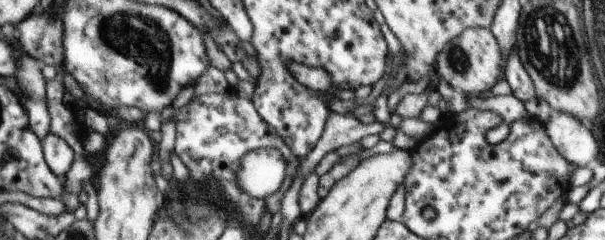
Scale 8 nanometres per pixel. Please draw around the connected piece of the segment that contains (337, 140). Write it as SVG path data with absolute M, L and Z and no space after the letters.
M331 112L320 141L316 142L316 147L306 157L300 159L297 177L300 176L304 180L303 178L309 176L324 155L330 151L349 144L358 145L357 142L363 136L379 137L385 126L387 124L380 124L377 121L370 125L364 125L352 116L342 116Z

